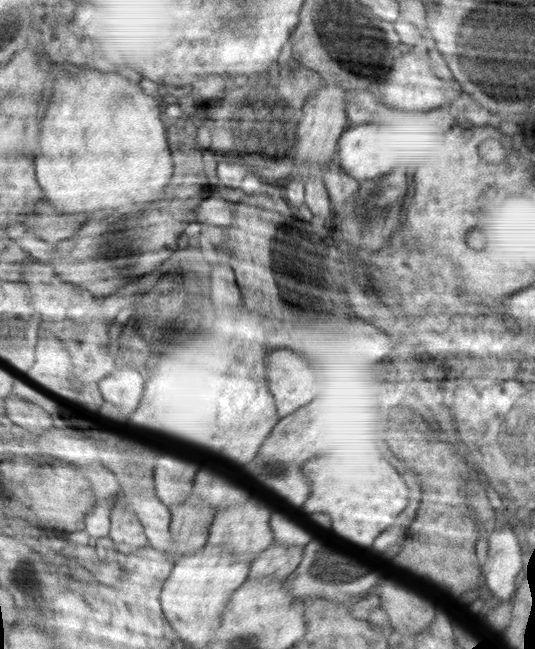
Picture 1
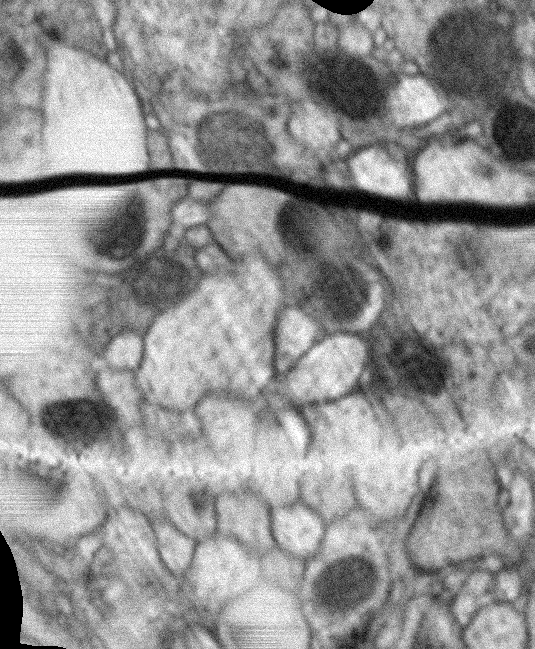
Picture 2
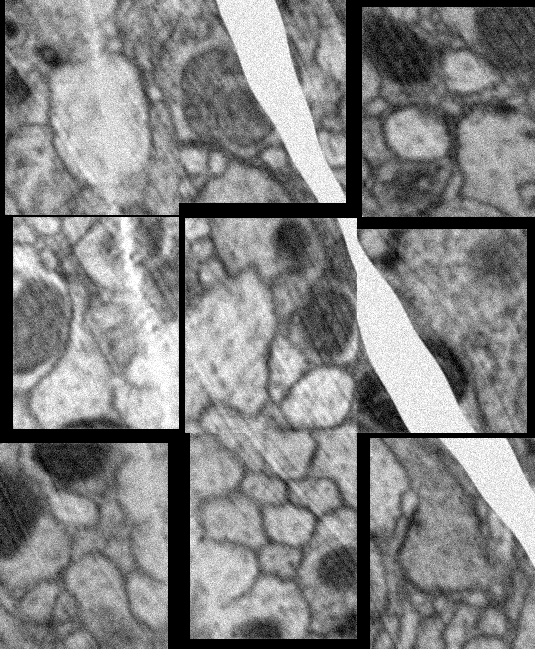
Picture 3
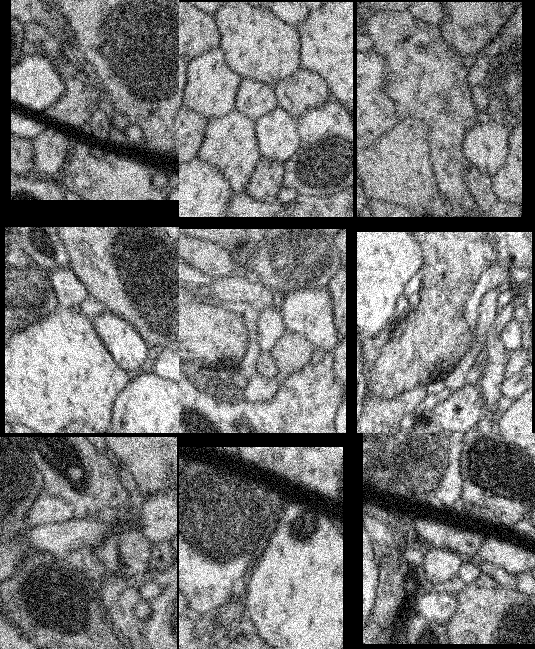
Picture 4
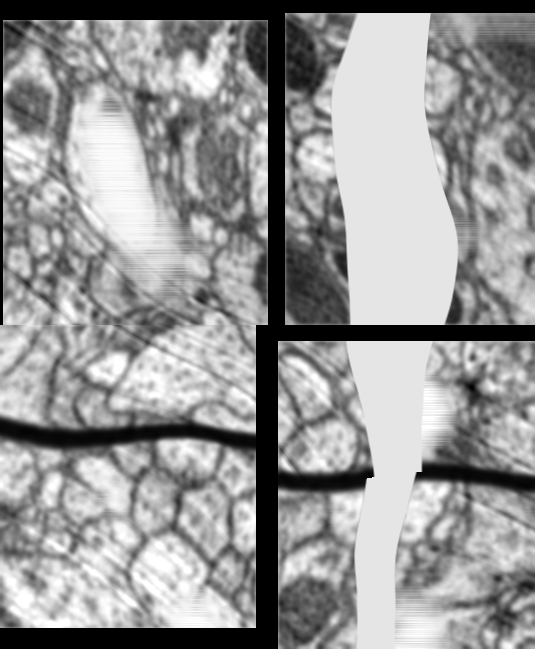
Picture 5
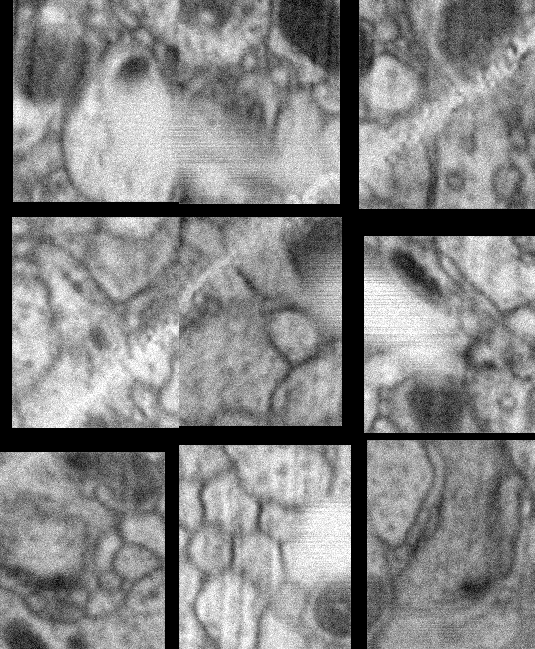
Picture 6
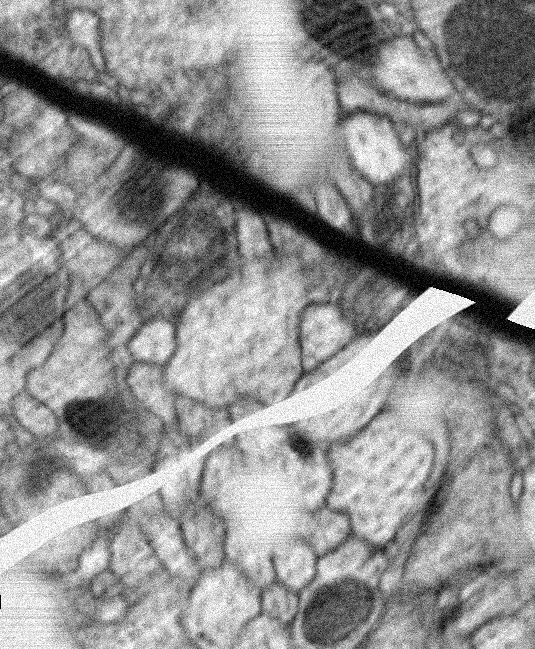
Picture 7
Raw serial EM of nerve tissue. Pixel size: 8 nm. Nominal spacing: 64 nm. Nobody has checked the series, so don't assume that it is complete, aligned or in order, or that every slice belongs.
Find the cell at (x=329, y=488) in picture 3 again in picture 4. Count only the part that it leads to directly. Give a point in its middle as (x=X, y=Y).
(x=297, y=95)

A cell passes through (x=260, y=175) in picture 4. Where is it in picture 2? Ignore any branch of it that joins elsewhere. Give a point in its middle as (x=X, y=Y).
(x=280, y=566)

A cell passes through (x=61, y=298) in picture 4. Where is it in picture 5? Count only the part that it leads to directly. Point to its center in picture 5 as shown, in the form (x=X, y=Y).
(x=218, y=324)

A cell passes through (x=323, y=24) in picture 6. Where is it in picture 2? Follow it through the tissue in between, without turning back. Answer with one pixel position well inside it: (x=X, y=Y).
(x=357, y=89)

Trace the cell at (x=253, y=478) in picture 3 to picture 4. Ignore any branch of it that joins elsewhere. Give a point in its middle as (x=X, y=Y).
(x=258, y=100)

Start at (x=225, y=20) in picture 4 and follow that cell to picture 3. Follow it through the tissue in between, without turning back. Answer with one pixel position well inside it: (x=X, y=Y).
(x=274, y=440)

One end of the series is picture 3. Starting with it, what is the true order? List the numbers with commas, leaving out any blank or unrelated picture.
3, 2, 7, 1, 5, 6, 4

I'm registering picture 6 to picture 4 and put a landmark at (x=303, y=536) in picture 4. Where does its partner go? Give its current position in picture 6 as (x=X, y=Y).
(x=129, y=87)

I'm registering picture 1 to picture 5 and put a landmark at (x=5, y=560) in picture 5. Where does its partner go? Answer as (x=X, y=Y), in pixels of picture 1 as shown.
(x=58, y=580)

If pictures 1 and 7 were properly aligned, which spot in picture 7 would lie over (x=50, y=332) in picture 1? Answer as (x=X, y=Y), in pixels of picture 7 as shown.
(x=77, y=294)

